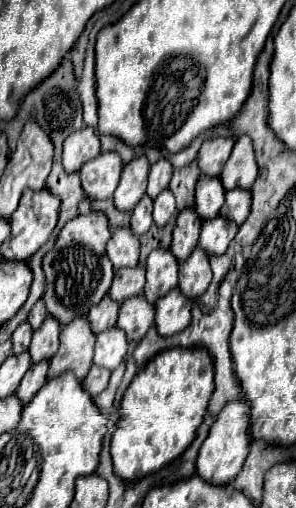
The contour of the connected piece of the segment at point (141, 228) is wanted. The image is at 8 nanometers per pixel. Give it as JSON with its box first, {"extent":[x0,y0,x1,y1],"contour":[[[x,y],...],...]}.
{"extent":[131,194,153,236],"contour":[[[145,194],[139,204],[133,208],[133,216],[131,216],[131,230],[135,236],[143,236],[149,232],[151,224],[153,224],[153,200]]]}

